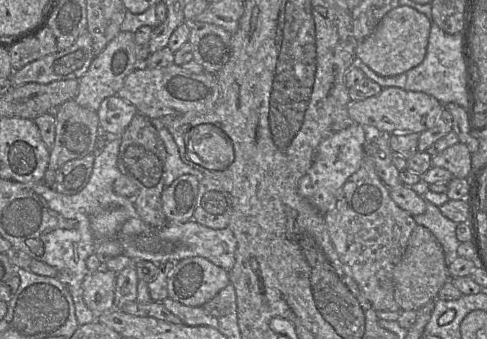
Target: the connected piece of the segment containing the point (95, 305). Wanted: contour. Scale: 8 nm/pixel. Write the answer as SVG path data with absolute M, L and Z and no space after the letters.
M109 269L90 272L83 280L83 298L95 315L115 308L115 287L117 273Z

